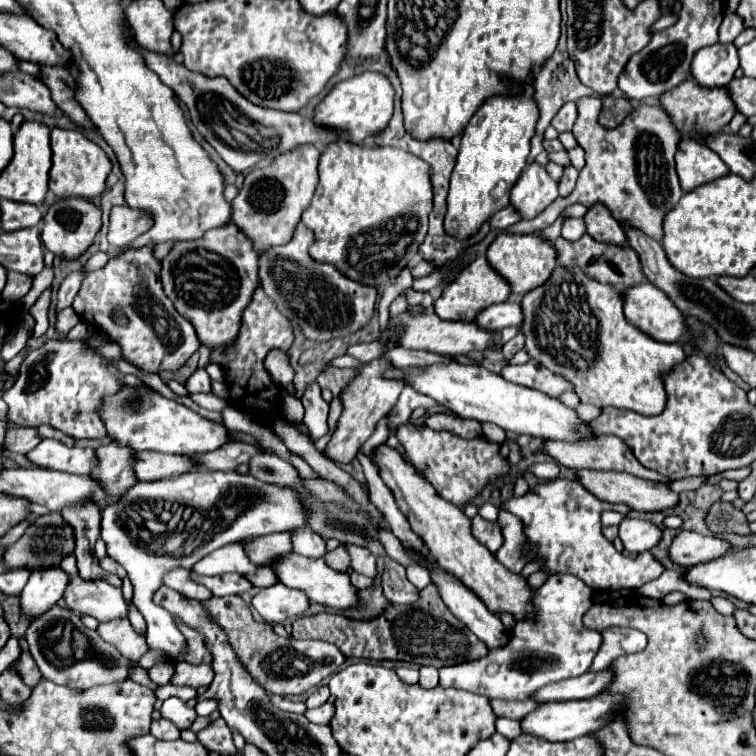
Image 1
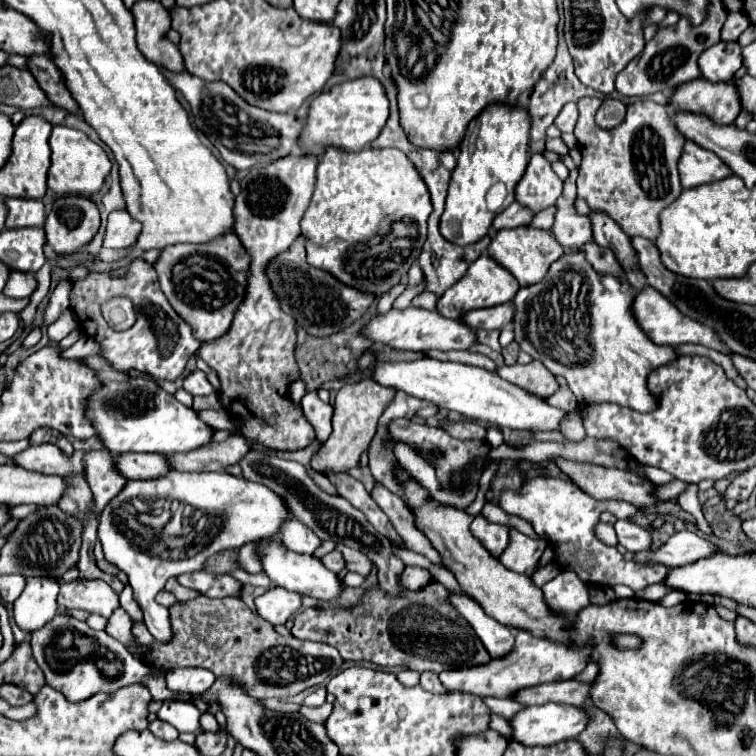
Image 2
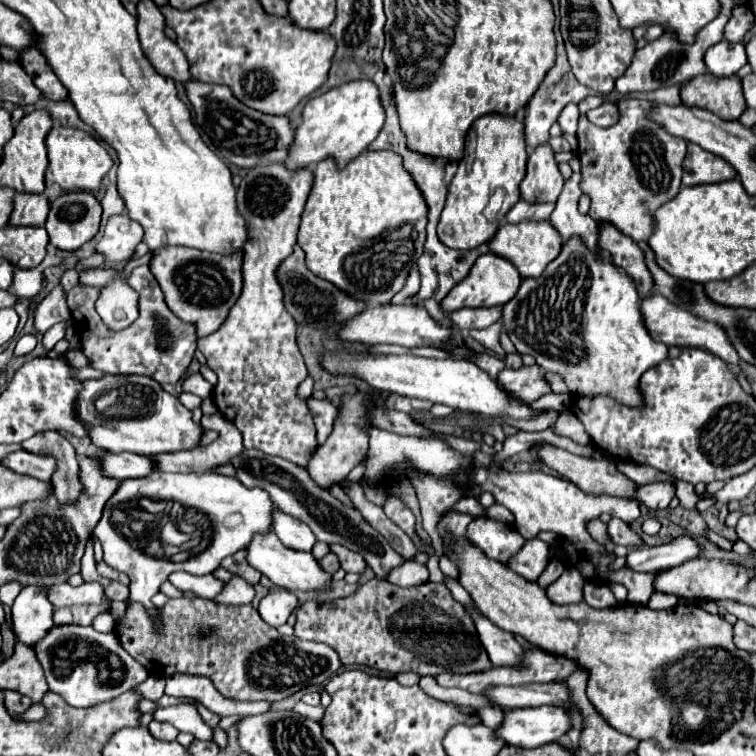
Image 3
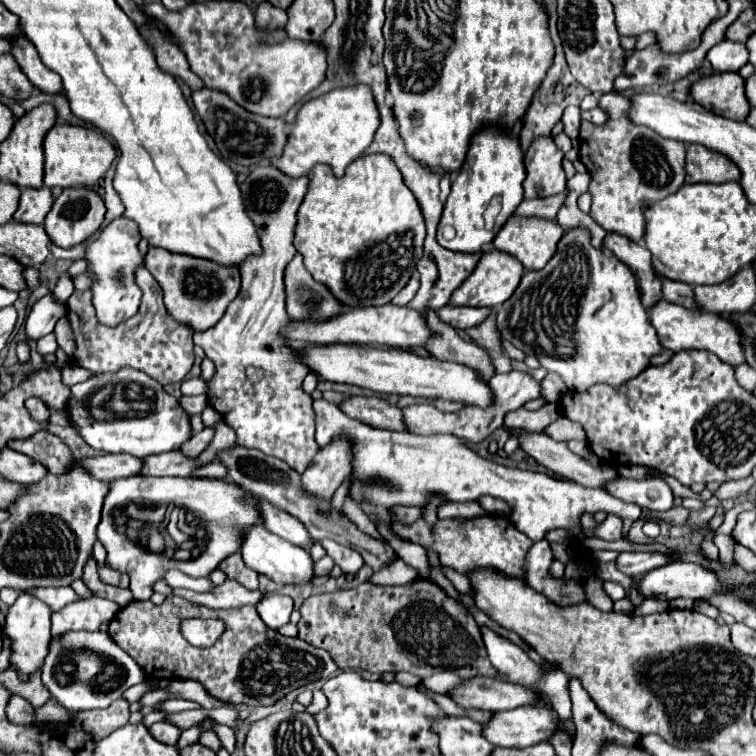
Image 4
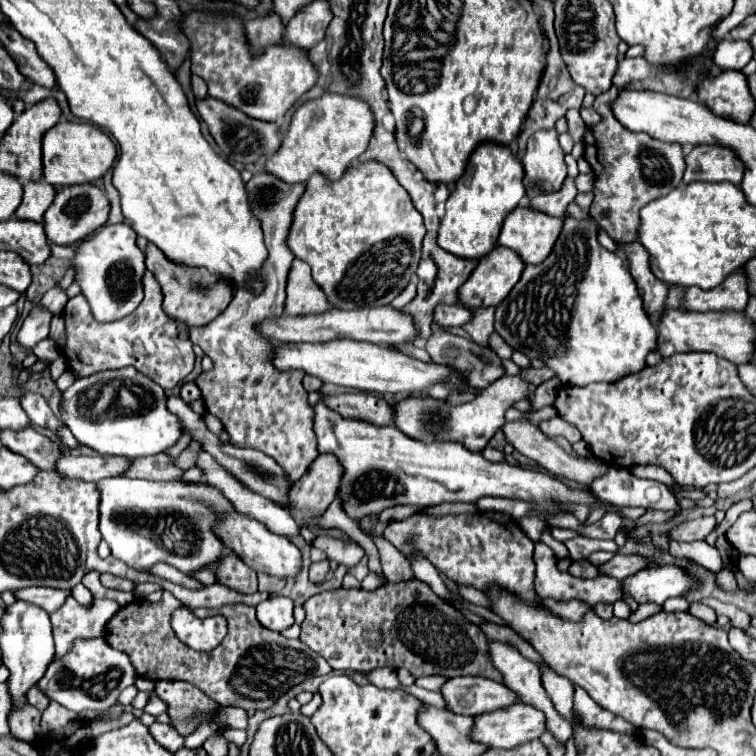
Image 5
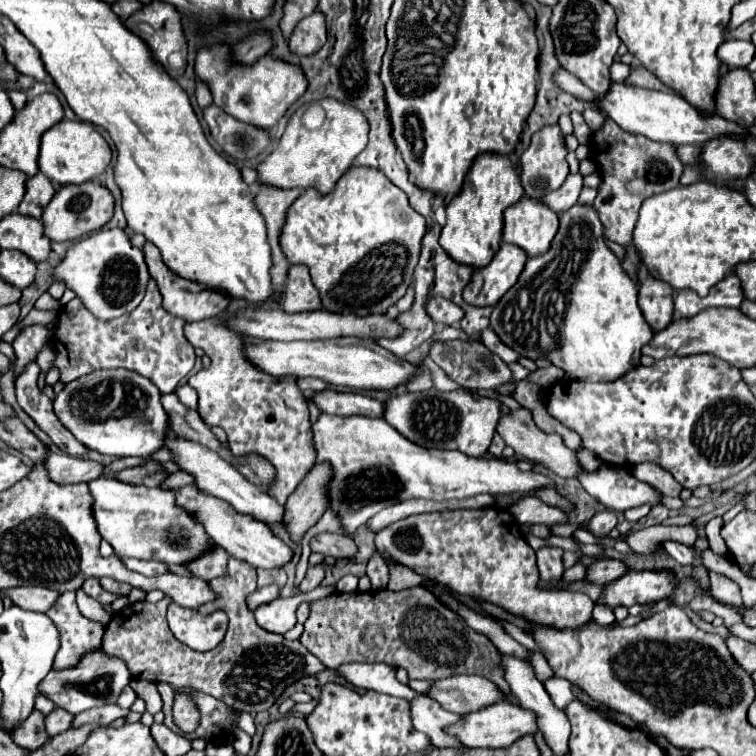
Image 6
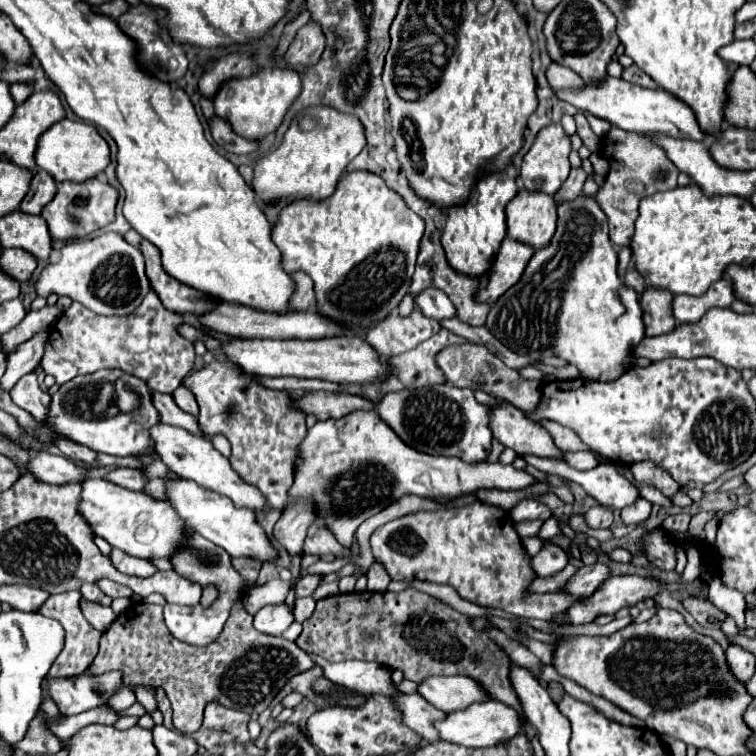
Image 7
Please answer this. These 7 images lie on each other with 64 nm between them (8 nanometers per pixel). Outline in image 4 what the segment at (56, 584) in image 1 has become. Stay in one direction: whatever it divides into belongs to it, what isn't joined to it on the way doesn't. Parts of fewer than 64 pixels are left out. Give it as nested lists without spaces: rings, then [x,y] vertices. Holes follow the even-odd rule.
[[[22,592],[18,596],[18,600],[10,606],[8,614],[6,614],[6,624],[2,628],[4,636],[10,638],[10,664],[16,668],[18,676],[22,682],[28,680],[30,674],[42,670],[42,664],[44,664],[44,658],[48,656],[48,650],[50,650],[50,642],[52,642],[52,636],[50,636],[50,614],[48,612],[48,606],[46,604],[40,604],[40,600],[28,596],[26,592]]]

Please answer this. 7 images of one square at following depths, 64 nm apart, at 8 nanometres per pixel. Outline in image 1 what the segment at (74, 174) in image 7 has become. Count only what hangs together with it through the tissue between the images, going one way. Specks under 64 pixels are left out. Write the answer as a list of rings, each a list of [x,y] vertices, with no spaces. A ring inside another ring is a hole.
[[[52,128],[50,134],[50,146],[52,146],[52,168],[50,168],[50,190],[58,198],[86,198],[92,200],[100,196],[106,188],[106,176],[112,170],[112,162],[108,160],[106,152],[88,140],[82,132],[78,130],[62,130],[62,128]]]

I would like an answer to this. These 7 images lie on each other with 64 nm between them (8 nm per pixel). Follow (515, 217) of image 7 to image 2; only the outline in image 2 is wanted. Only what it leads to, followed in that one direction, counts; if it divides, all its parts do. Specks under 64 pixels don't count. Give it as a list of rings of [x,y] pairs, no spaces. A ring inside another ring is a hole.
[[[518,226],[518,228],[498,230],[488,246],[488,254],[496,258],[496,262],[502,264],[506,270],[510,270],[520,282],[520,286],[524,286],[524,284],[534,284],[536,280],[542,280],[550,264],[564,254],[564,248],[560,246],[560,242],[556,242],[550,230],[540,230],[534,226]]]

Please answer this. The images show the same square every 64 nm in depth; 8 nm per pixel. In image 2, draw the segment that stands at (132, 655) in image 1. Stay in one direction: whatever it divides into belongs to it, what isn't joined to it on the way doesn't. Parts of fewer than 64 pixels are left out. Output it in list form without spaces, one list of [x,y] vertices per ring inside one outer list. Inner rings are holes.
[[[116,608],[116,610],[112,612],[112,616],[108,618],[106,632],[108,632],[112,638],[120,640],[124,646],[134,644],[134,636],[132,636],[132,620],[130,620],[130,616],[126,614],[124,608]]]

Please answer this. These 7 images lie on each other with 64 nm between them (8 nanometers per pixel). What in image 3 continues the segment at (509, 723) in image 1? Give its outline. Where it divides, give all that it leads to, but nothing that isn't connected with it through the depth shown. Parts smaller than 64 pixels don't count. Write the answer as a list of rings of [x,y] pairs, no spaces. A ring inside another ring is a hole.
[[[474,708],[474,716],[480,716],[482,724],[496,730],[502,722],[502,712],[496,708]]]

